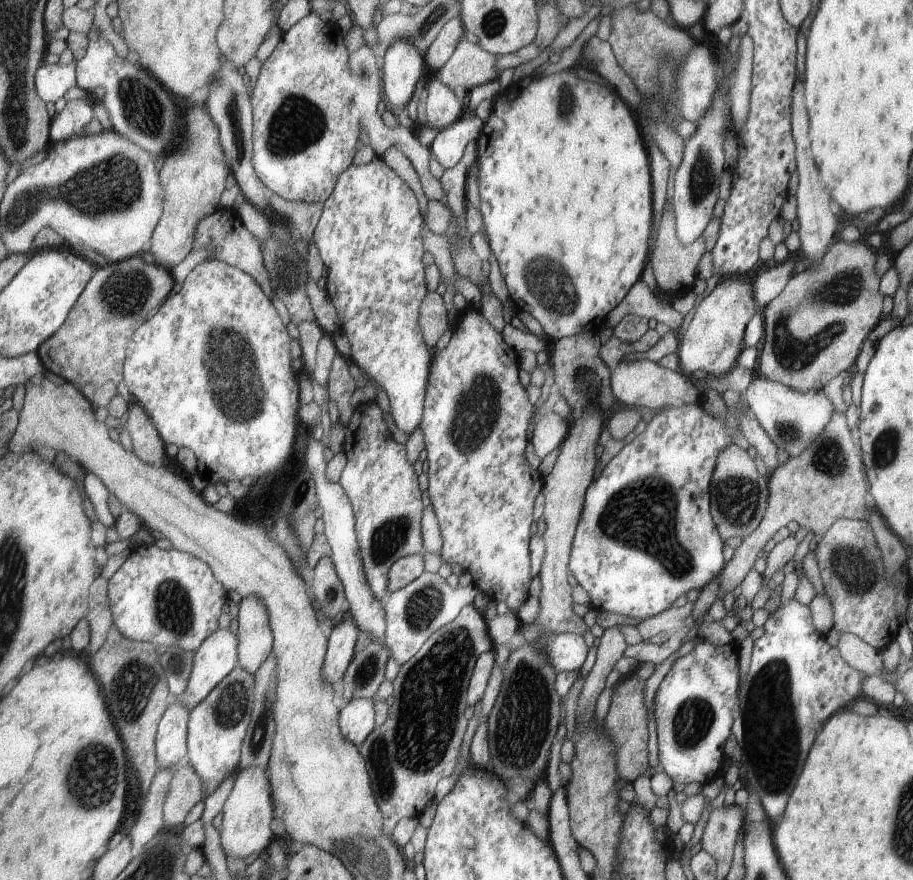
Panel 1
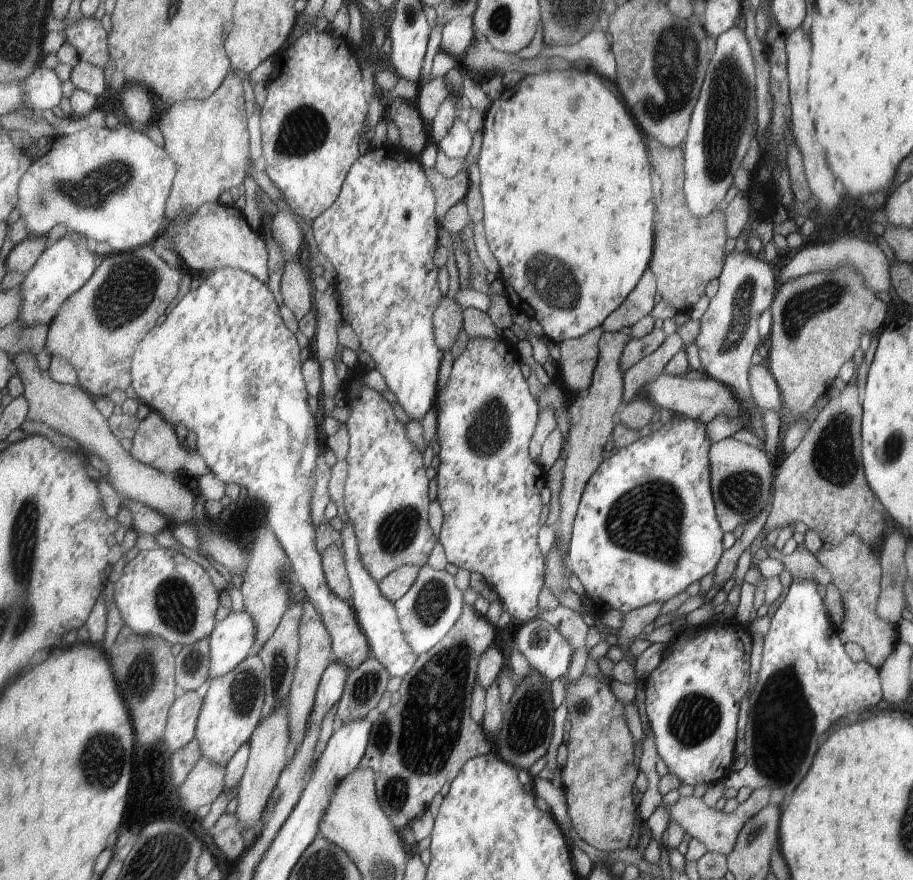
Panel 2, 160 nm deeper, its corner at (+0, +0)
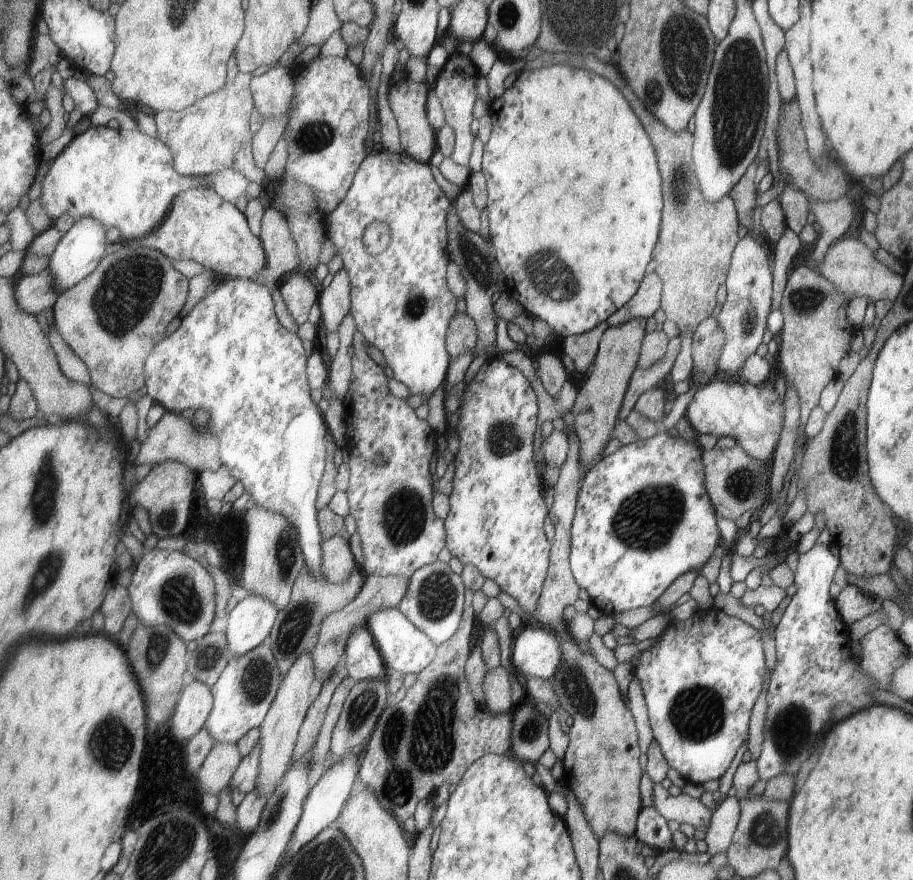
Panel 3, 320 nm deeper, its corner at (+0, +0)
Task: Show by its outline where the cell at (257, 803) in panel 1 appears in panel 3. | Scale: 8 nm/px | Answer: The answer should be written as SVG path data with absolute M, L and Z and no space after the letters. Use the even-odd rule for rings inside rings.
M311 652L302 654L295 664L286 672L282 685L268 715L265 717L261 728L260 741L263 745L261 770L258 776L257 788L263 796L271 796L280 787L281 781L290 769L291 758L295 752L297 736L303 726L303 720L307 716L307 710L311 708L311 684L317 677L316 664Z

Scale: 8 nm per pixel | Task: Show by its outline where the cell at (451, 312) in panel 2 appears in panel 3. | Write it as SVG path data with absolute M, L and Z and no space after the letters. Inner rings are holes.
M458 313L450 324L446 343L453 359L469 351L474 354L478 343L476 322L467 313Z

